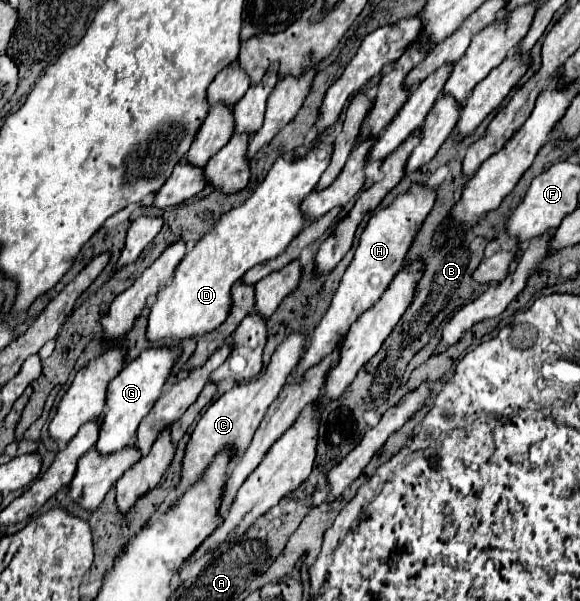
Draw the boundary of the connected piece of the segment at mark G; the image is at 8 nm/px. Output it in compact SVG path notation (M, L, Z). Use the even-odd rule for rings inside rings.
M149 348L143 350L135 360L131 360L111 382L107 388L107 400L105 400L105 414L99 424L99 440L95 444L95 450L101 456L121 452L123 448L129 448L135 440L135 430L139 422L149 414L155 400L161 396L161 388L169 378L169 372L177 360L179 352L171 348Z

